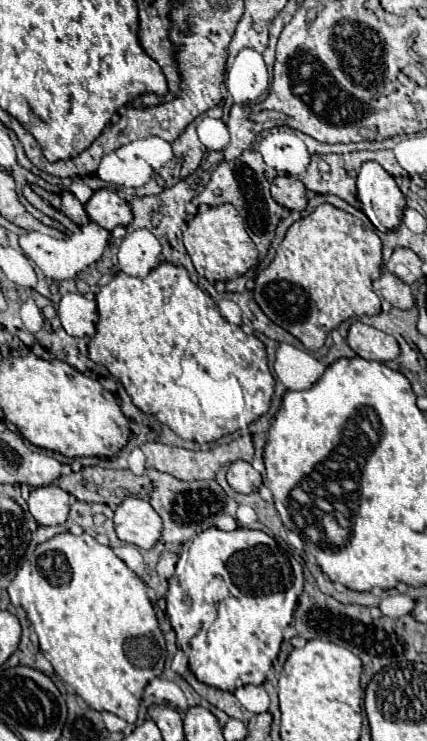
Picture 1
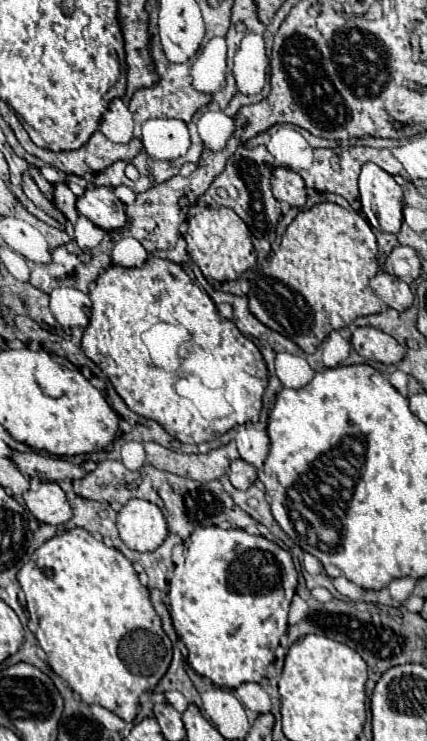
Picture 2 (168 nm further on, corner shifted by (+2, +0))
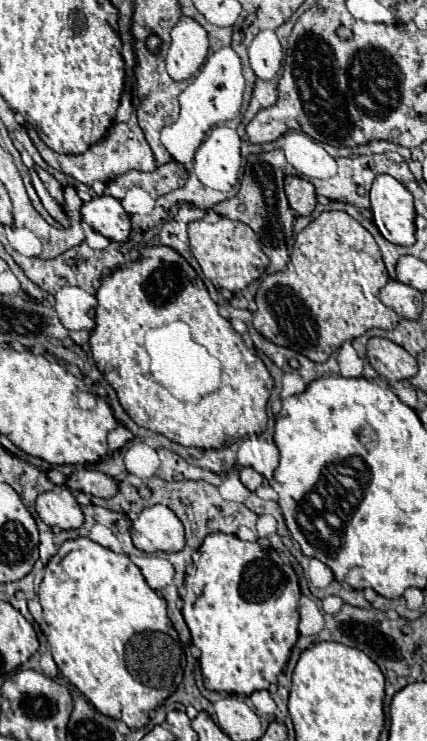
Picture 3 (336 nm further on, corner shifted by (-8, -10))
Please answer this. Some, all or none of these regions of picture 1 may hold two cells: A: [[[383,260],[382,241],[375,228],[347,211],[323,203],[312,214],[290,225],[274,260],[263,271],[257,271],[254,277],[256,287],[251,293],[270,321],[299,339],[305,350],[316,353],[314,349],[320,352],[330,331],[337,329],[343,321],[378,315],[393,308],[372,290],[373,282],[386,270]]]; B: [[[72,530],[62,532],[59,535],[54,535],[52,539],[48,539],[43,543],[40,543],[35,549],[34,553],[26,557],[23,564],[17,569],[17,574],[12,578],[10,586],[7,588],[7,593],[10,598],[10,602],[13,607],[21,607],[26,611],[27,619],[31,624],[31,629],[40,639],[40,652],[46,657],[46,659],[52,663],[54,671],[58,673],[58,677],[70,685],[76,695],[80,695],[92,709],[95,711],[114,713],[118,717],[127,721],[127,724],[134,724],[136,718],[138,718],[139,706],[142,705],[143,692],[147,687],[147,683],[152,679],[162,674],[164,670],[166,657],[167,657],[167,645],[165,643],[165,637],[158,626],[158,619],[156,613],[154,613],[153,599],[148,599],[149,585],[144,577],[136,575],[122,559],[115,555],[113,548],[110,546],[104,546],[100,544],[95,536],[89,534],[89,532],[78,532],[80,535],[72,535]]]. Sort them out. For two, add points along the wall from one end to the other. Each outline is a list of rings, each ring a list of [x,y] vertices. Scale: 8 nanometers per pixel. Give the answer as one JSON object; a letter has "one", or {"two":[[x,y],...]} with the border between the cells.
{"A":"one","B":"one"}

